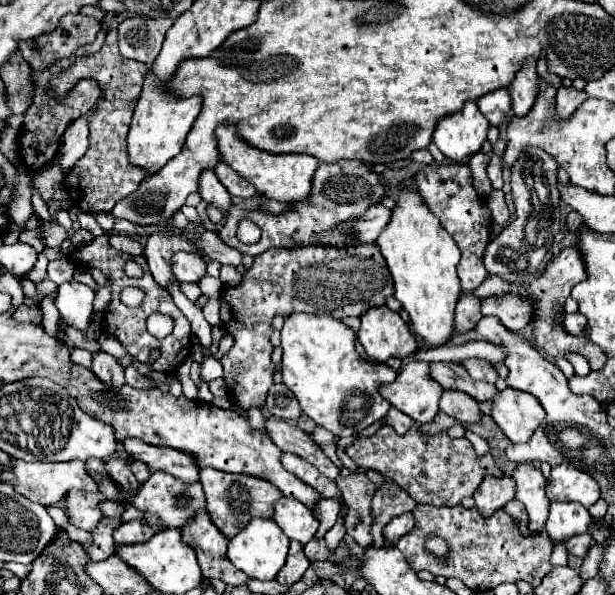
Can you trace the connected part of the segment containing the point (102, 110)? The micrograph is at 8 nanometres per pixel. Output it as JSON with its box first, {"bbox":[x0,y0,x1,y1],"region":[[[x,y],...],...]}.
{"bbox":[46,23,148,213],"region":[[[112,23],[106,33],[106,41],[98,53],[78,57],[68,69],[60,71],[54,79],[50,79],[46,93],[50,97],[54,97],[56,101],[62,101],[72,91],[72,87],[80,79],[86,79],[86,77],[94,79],[104,93],[104,99],[98,105],[96,113],[92,113],[88,117],[88,129],[90,129],[88,155],[84,155],[64,177],[64,187],[66,187],[72,203],[76,207],[80,207],[84,213],[112,211],[120,199],[128,197],[130,193],[134,193],[134,189],[138,189],[140,181],[146,175],[146,171],[128,163],[128,153],[126,153],[126,135],[130,129],[130,119],[132,119],[136,101],[140,99],[142,81],[144,81],[146,73],[148,73],[148,67],[144,63],[124,59],[118,53],[116,23]]]}

